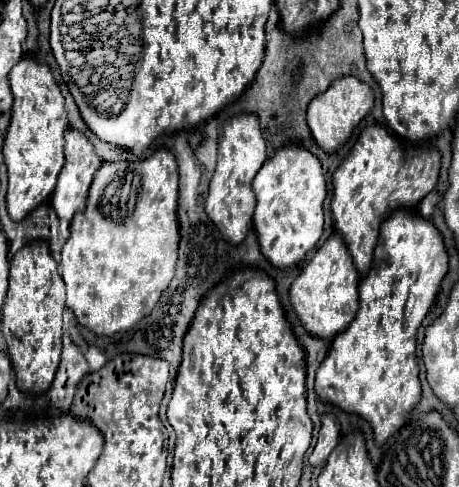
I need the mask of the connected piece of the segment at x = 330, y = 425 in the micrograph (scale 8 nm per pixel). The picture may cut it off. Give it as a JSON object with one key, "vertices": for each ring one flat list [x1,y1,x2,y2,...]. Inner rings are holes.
{"vertices":[[322,415,322,429,318,435,318,443,310,455,310,465,324,465,328,455,332,453,332,449,338,445,340,441,340,425,336,421,334,415]]}

